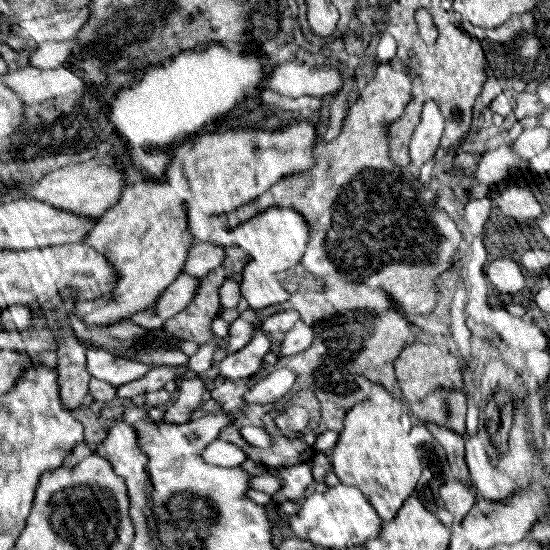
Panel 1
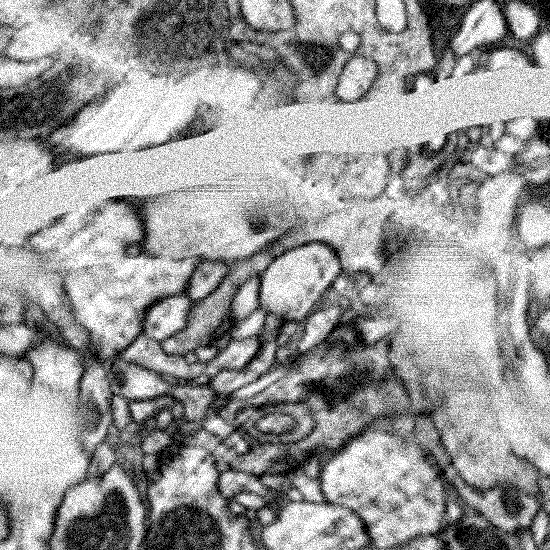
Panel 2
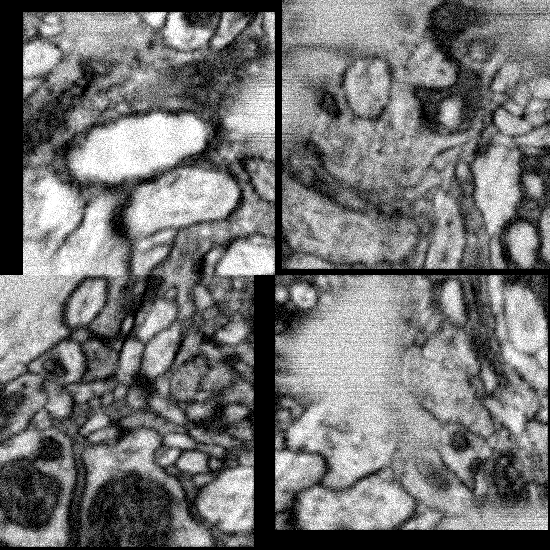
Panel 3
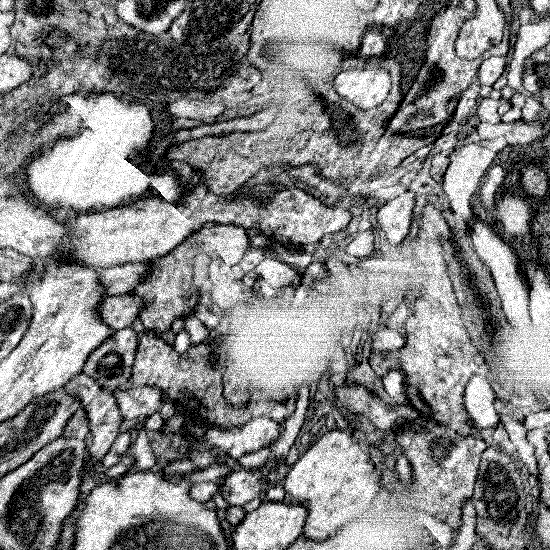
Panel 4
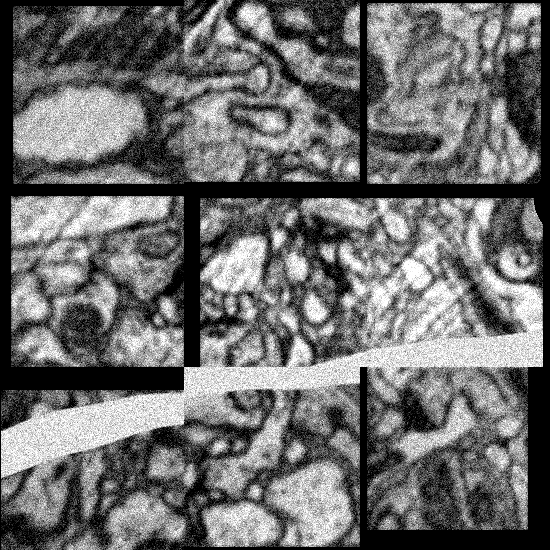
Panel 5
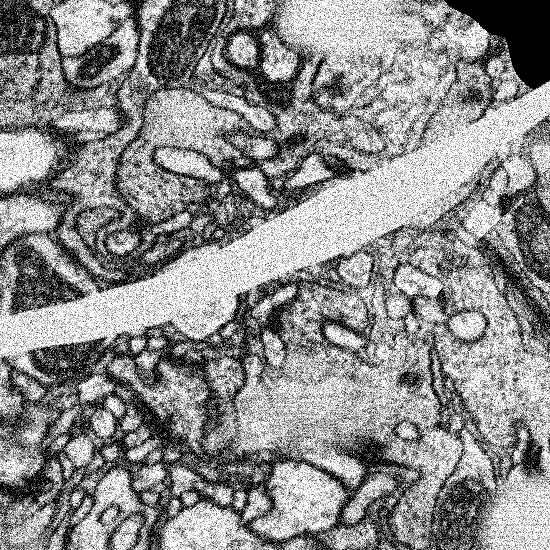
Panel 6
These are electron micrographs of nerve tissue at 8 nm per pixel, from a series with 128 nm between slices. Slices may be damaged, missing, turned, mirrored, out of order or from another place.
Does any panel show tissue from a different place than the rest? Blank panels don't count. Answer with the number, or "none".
none

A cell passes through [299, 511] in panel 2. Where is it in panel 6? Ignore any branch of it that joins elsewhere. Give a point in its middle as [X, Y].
[199, 534]

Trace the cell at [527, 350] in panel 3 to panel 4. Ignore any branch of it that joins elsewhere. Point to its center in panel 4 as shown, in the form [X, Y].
[506, 272]

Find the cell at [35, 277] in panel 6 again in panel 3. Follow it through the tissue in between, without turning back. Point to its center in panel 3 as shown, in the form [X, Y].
[63, 365]

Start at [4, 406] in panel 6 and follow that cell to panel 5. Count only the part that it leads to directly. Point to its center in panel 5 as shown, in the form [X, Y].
[40, 505]

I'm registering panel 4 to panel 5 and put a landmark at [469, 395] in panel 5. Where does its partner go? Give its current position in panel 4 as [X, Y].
[487, 390]

